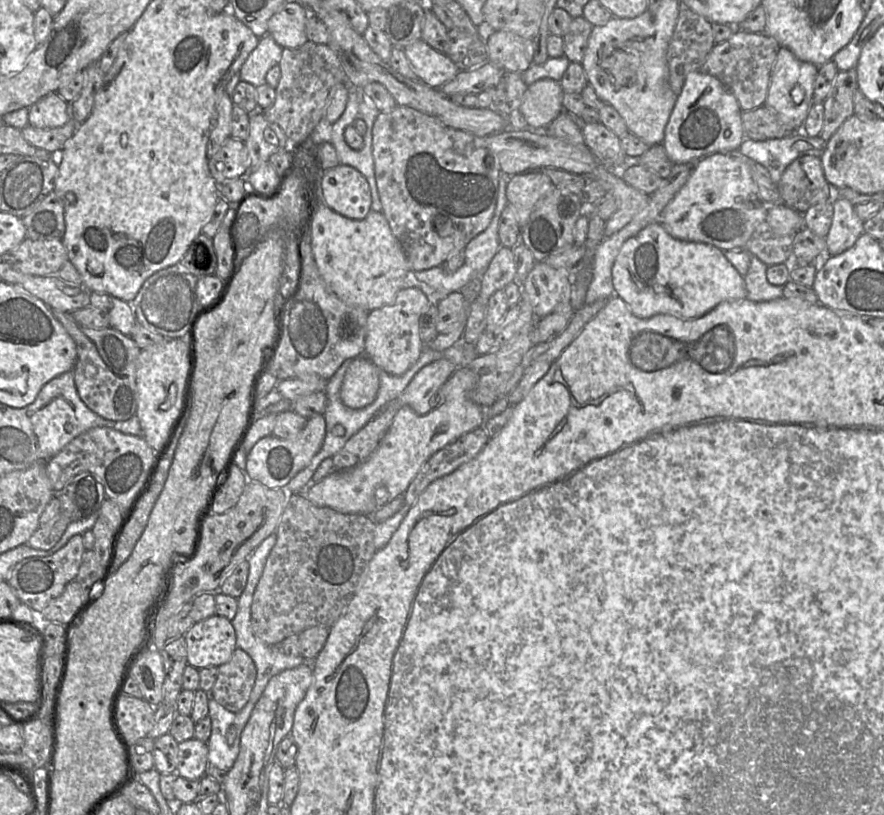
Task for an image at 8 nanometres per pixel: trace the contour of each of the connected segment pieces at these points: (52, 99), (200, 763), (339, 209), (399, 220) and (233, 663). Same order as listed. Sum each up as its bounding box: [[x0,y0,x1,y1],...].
[[29,92,72,128],[175,738,209,780],[320,165,372,220],[372,106,501,271],[210,648,256,712]]

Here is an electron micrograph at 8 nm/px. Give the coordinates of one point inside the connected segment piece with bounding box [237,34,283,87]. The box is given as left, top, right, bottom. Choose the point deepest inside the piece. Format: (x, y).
(267, 54)

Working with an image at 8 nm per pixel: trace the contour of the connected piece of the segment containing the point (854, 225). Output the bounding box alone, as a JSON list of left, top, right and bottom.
[825,199,864,256]

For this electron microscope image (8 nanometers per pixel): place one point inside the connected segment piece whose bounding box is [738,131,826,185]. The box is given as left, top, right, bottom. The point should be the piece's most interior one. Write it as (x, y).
(775, 155)

